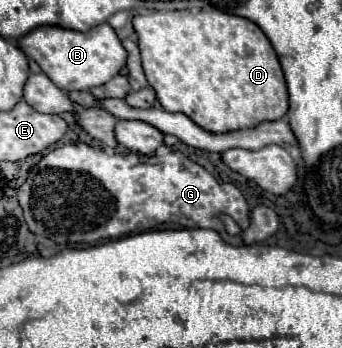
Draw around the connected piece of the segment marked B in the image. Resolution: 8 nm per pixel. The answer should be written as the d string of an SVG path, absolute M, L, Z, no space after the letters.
M102 23L86 33L56 25L36 27L34 31L18 39L18 47L42 67L42 71L52 79L52 83L56 83L56 87L60 87L66 93L86 91L96 85L108 83L112 77L120 73L128 57L118 35L108 23Z

